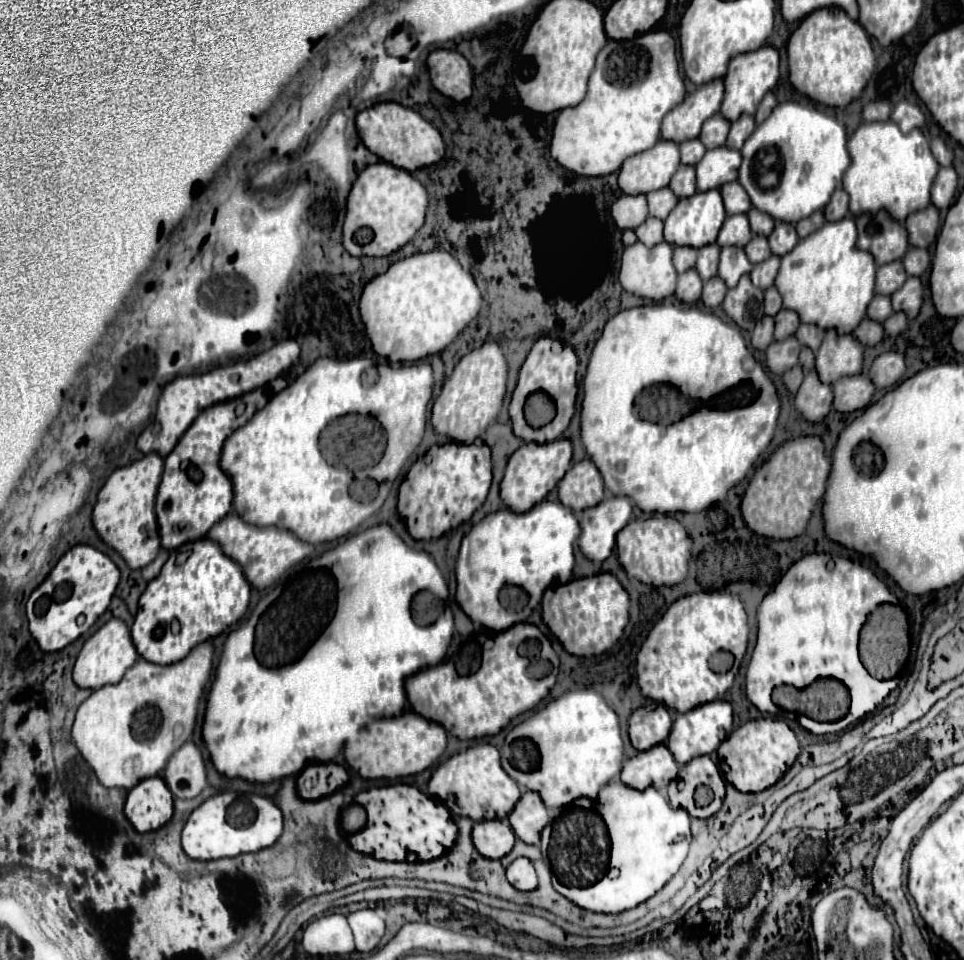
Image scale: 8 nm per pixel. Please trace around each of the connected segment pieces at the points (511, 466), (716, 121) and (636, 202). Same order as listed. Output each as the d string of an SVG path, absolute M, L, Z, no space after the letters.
M553 440L547 444L521 444L521 448L509 458L503 482L501 482L501 500L513 508L513 512L529 512L537 500L545 500L547 494L557 486L565 476L571 464L573 448L569 440Z
M715 114L703 124L699 140L705 144L707 150L711 150L711 148L723 146L727 140L727 134L729 134L729 122L721 114Z
M643 194L639 196L621 196L617 202L611 206L611 216L621 230L635 230L639 228L647 214L647 200Z

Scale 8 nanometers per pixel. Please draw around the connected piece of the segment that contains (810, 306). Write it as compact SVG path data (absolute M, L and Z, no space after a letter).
M847 216L845 220L823 224L819 230L799 240L797 248L781 258L775 286L781 292L783 308L795 310L801 322L851 334L865 318L867 304L875 294L875 270L873 256L857 248L857 224Z

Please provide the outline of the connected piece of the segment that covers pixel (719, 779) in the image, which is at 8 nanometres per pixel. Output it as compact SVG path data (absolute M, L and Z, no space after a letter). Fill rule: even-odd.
M697 756L689 764L685 764L677 778L669 784L669 802L673 808L685 808L695 818L709 818L713 816L725 798L725 780L717 768L717 764L711 760L711 756ZM699 784L709 786L715 792L715 800L705 806L697 808L693 804L693 792Z

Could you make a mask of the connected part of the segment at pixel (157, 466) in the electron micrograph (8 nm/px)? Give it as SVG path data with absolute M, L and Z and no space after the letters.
M147 454L145 458L115 470L105 486L97 494L97 504L93 508L93 524L101 534L101 540L115 548L131 570L147 566L161 548L159 524L155 516L155 496L163 474L163 458L157 454Z

